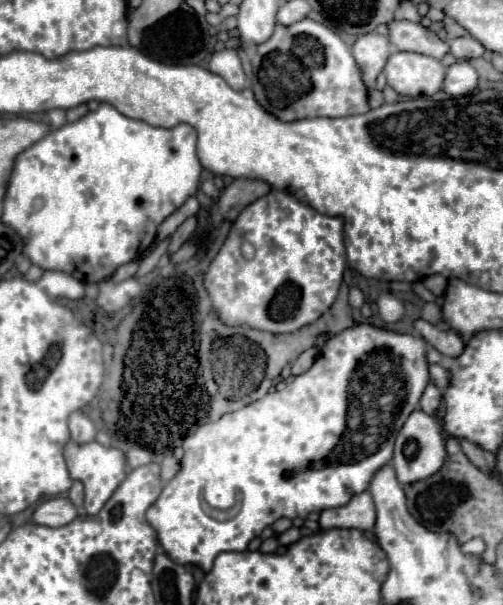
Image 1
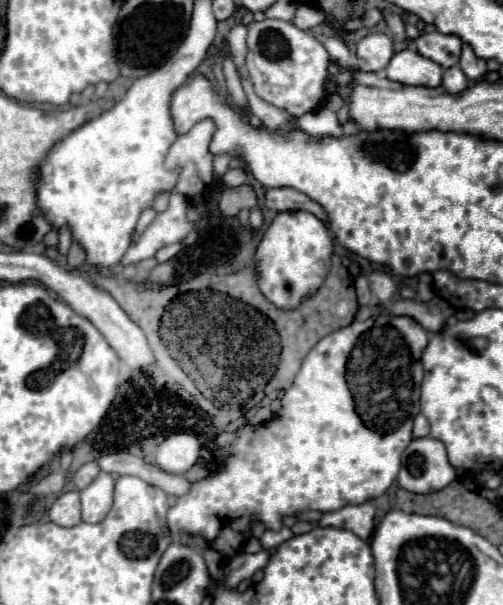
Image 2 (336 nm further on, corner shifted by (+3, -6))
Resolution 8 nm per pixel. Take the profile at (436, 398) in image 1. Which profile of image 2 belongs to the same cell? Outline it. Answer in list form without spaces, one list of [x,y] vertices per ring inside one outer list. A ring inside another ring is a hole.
[[[416,415],[412,435],[414,435],[416,439],[420,439],[420,437],[428,437],[428,433],[430,433],[430,425],[428,425],[426,417],[424,417],[424,415]]]

